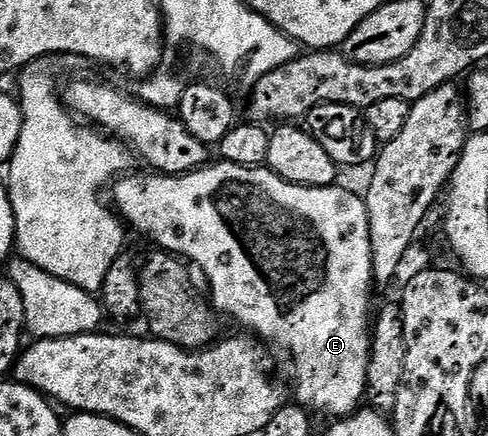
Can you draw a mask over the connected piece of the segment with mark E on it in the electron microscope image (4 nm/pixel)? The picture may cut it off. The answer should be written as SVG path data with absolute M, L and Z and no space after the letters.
M226 162L218 163L208 163L202 168L196 168L193 172L185 172L182 176L124 175L122 178L116 179L113 184L116 204L114 207L117 209L118 215L130 227L132 224L137 231L147 232L149 239L156 240L159 243L156 245L162 251L176 253L190 260L191 263L201 266L201 270L207 276L209 299L216 313L222 314L224 317L226 317L225 315L232 316L243 327L240 329L250 330L260 341L266 342L272 349L274 349L273 347L280 348L287 355L287 360L291 363L291 376L295 379L293 396L298 403L315 414L328 412L331 418L350 416L364 403L367 395L367 371L371 361L371 337L373 335L373 310L371 314L373 258L371 257L371 242L369 240L369 218L367 217L367 205L364 197L362 195L354 196L353 193L339 188L340 186L306 188L290 184L266 166L246 168Z

